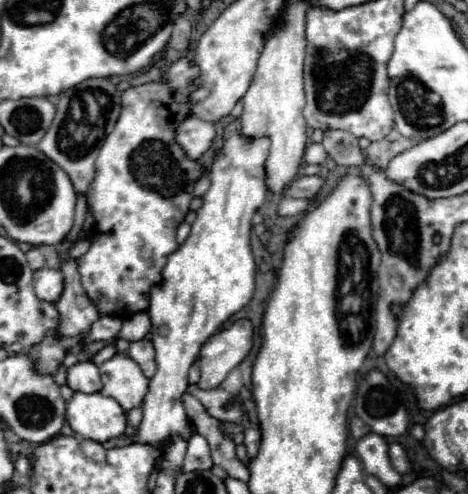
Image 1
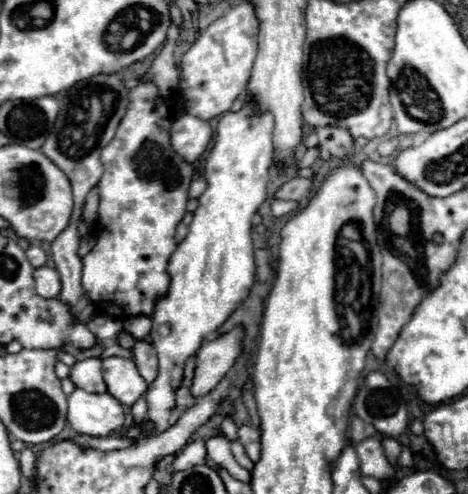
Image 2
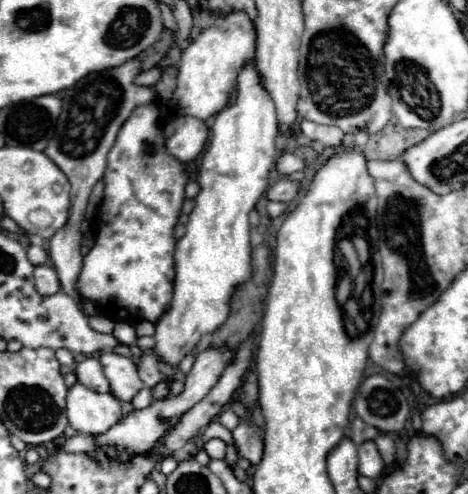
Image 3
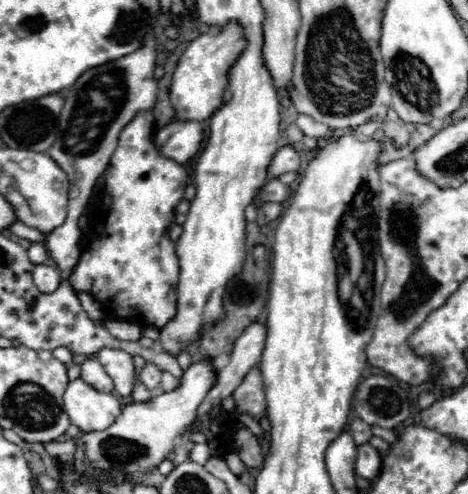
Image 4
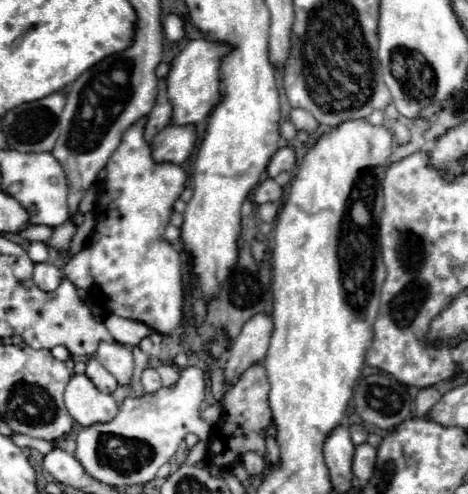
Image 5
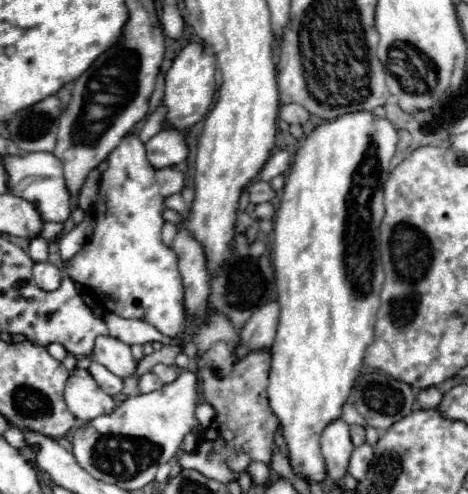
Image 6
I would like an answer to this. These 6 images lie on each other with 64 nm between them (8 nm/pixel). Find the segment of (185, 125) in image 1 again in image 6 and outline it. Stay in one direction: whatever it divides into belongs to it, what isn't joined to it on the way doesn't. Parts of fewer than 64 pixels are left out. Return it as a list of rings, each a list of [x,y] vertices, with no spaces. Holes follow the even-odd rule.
[[[164,128],[152,140],[146,142],[146,150],[148,150],[148,160],[154,168],[176,166],[184,162],[188,156],[186,132],[180,132],[176,128]]]

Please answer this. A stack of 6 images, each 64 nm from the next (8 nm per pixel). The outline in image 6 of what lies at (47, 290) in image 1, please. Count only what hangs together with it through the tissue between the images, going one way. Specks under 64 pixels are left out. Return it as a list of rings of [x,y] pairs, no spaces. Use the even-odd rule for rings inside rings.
[[[36,262],[34,264],[34,282],[42,290],[56,290],[62,282],[62,272],[50,262]]]

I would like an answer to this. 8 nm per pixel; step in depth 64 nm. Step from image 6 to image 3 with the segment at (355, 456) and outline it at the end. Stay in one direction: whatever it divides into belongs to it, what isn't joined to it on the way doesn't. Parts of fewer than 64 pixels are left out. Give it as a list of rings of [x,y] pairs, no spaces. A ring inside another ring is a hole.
[[[372,440],[364,442],[358,446],[358,470],[362,476],[368,476],[368,478],[380,478],[384,476],[384,460],[376,448],[376,444]]]

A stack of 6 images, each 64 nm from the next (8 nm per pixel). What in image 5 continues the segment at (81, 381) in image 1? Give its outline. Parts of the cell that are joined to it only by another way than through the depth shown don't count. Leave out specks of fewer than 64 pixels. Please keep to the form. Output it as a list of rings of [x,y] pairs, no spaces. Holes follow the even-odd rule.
[[[90,358],[90,360],[86,362],[86,372],[84,372],[84,374],[92,380],[92,384],[94,384],[100,392],[112,394],[112,392],[118,388],[116,378],[114,378],[98,360],[94,360],[94,358]]]

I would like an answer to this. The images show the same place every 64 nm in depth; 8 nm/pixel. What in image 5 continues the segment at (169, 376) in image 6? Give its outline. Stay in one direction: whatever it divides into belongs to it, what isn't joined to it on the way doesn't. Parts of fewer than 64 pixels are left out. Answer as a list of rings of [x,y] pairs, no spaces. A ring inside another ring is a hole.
[[[158,366],[158,372],[162,376],[162,386],[172,386],[178,382],[178,372],[174,372],[170,366]]]

